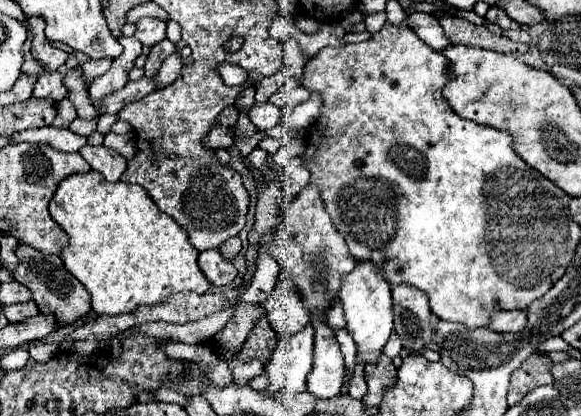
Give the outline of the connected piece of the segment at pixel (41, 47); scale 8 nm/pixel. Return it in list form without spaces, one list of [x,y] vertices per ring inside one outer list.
[[[30,17],[28,23],[32,25],[32,31],[34,31],[34,39],[32,39],[32,57],[44,67],[46,73],[54,73],[58,71],[66,59],[68,59],[68,53],[54,47],[54,45],[48,45],[48,39],[44,35],[44,19],[38,19],[38,17]]]

